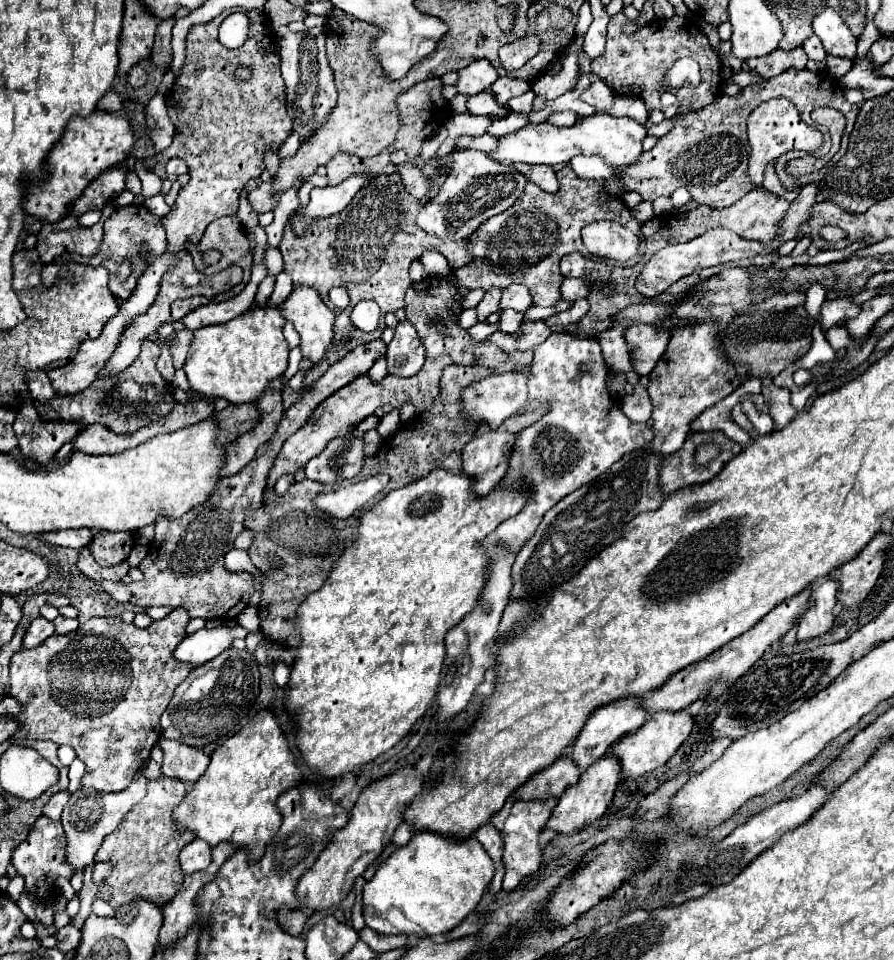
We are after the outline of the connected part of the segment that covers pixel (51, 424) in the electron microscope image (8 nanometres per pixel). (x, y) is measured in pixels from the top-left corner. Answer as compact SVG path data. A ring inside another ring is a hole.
M31 403L19 405L15 413L17 419L13 423L13 429L19 439L21 455L39 463L49 463L55 451L59 451L63 443L71 441L73 435L83 429L77 427L77 423L65 423L61 419L45 421Z

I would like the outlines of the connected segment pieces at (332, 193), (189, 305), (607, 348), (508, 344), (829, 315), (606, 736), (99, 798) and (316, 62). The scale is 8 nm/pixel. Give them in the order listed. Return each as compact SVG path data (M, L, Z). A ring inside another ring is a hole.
M351 175L341 185L335 187L315 187L310 193L307 207L301 207L293 219L293 229L297 235L303 235L307 229L307 219L329 217L343 211L361 187L365 187L373 175Z
M201 295L189 297L189 299L179 299L179 301L175 301L175 303L171 305L171 317L173 317L173 321L179 321L179 319L183 319L189 311L193 311L193 309L197 309L197 307L201 307L201 305L207 305L209 301L211 301L211 299L201 297Z
M615 325L609 331L605 331L597 341L603 349L605 363L613 371L629 373L631 371L631 355L629 355L629 347L625 343L625 331L627 331L627 327Z
M501 331L491 333L491 335L487 337L487 343L493 343L493 345L497 345L497 347L503 349L503 351L515 351L515 349L517 349L517 339L515 339L513 335L505 335L505 333L501 333Z
M849 297L843 299L833 299L833 301L825 301L821 307L821 319L823 319L823 327L829 329L833 325L837 325L837 321L849 321L851 317L855 317L861 309L857 305L851 303Z
M627 697L627 699L621 699L621 701L615 701L605 707L595 709L593 715L587 719L583 731L579 733L577 741L571 747L571 759L581 767L581 771L585 771L591 763L601 759L609 751L613 741L637 731L647 721L647 715L649 713L641 707L641 697Z
M141 777L141 779L133 781L129 785L129 789L119 791L119 793L99 793L99 791L81 787L71 795L71 799L67 801L67 805L63 809L61 823L63 823L65 835L67 835L65 859L69 859L69 865L73 867L73 875L93 863L93 857L95 857L97 849L101 847L105 835L109 835L121 823L125 813L145 797L145 791L147 791L145 783L147 783L147 779Z
M289 27L277 29L279 55L281 55L281 75L285 81L287 111L293 121L293 131L301 135L301 143L317 131L329 117L337 103L337 89L333 83L333 71L327 65L325 57L325 33L311 35L307 31L293 33Z

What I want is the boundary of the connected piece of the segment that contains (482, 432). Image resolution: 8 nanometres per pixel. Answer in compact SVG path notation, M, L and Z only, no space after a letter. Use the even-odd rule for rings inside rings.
M533 411L533 413L525 413L525 415L513 415L509 417L497 431L491 431L487 425L479 425L475 429L473 439L463 447L463 473L467 473L471 479L475 479L475 489L473 493L477 497L485 497L505 475L507 465L509 465L509 457L511 457L511 449L515 443L515 433L519 433L523 427L535 423L537 419L541 419L543 411Z

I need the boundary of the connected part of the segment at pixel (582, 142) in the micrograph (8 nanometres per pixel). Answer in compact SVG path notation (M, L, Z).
M595 113L591 117L583 117L581 123L573 127L555 127L551 123L527 123L519 131L513 131L505 137L499 137L497 151L489 153L499 163L529 163L529 165L565 165L575 155L599 155L605 159L607 165L629 165L639 159L643 153L641 141L647 135L647 129L629 117L611 117Z

